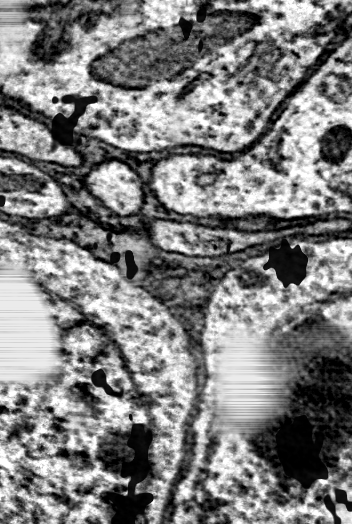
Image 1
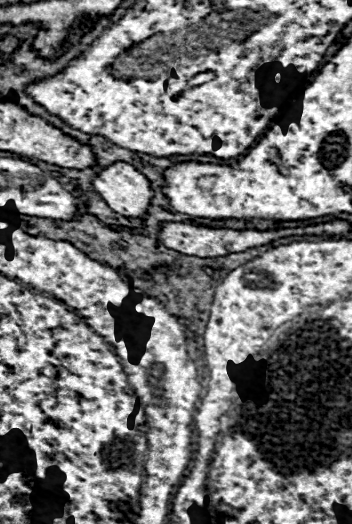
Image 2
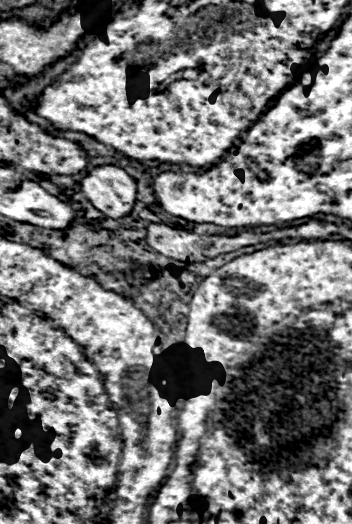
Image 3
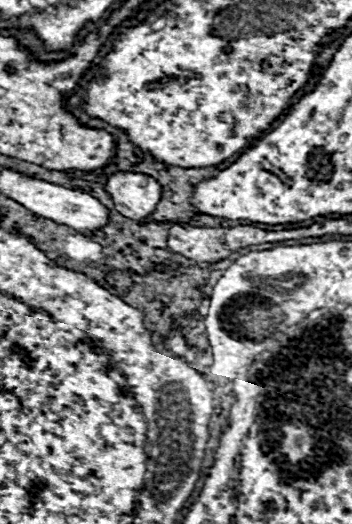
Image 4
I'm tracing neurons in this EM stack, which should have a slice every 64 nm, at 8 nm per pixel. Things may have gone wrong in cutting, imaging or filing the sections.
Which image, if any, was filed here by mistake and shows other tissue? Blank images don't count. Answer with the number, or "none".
none

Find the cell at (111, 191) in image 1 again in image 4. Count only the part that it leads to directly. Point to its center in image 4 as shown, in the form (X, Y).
(136, 196)

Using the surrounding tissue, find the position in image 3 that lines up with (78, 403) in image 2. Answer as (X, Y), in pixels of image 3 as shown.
(56, 404)

